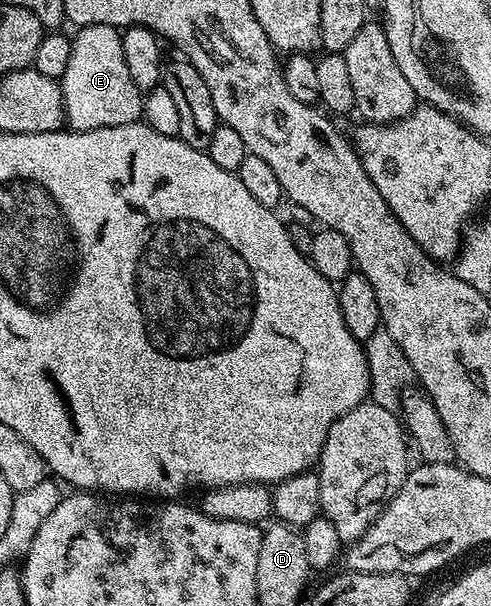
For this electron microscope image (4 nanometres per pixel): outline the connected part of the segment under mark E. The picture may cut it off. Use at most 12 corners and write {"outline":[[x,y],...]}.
{"outline":[[82,25],[59,79],[70,130],[142,120],[122,30]]}

